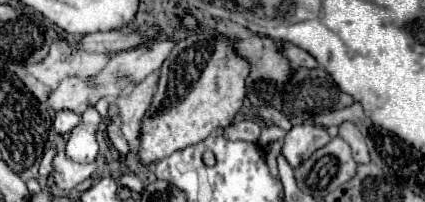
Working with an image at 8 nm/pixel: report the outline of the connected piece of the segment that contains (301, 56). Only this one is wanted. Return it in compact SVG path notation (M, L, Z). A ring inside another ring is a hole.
M283 43L283 55L289 59L293 67L307 67L307 69L317 67L317 61L307 51L295 47L293 43Z

